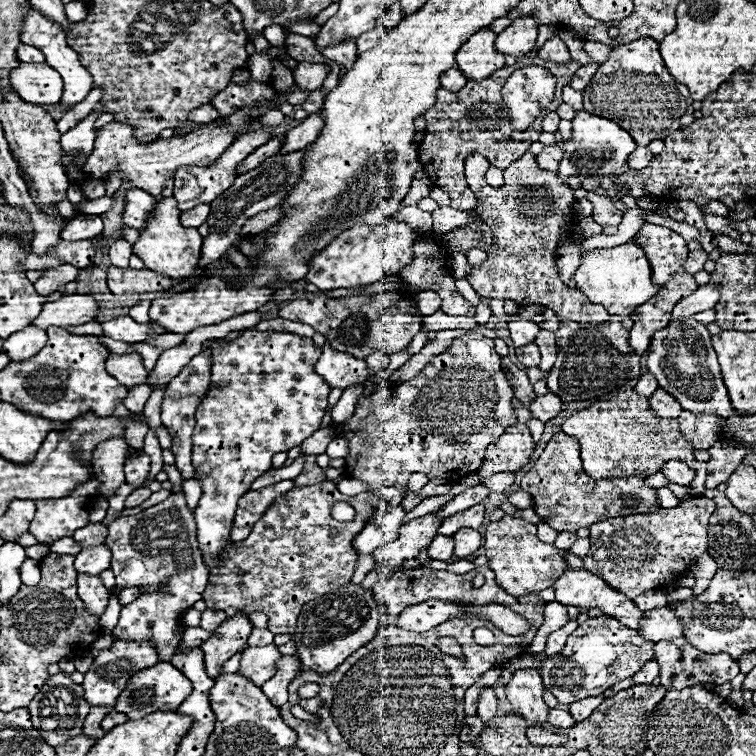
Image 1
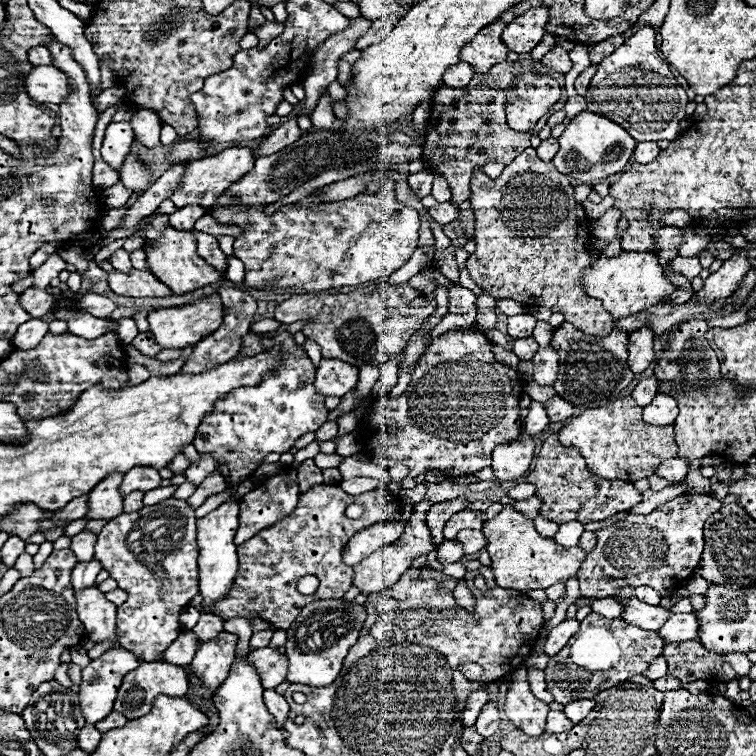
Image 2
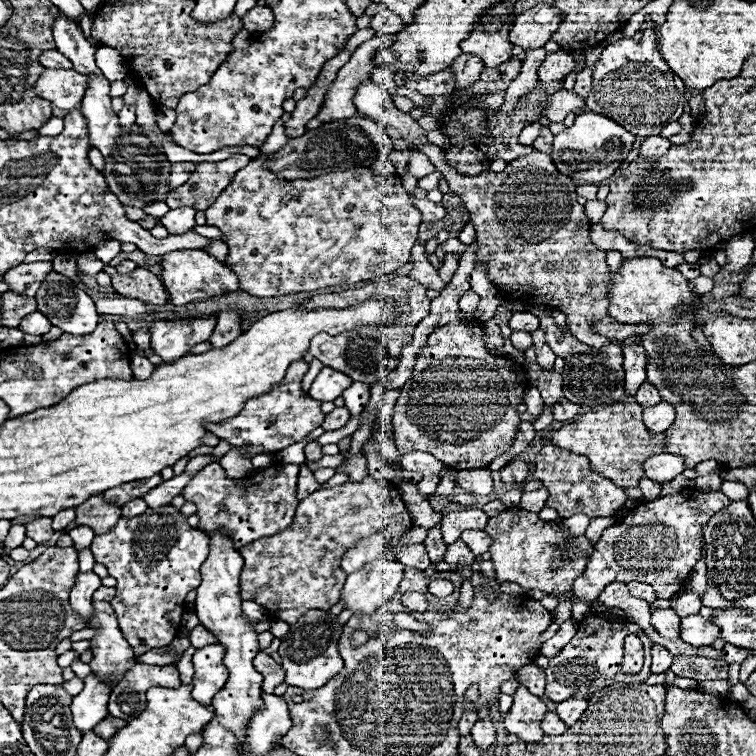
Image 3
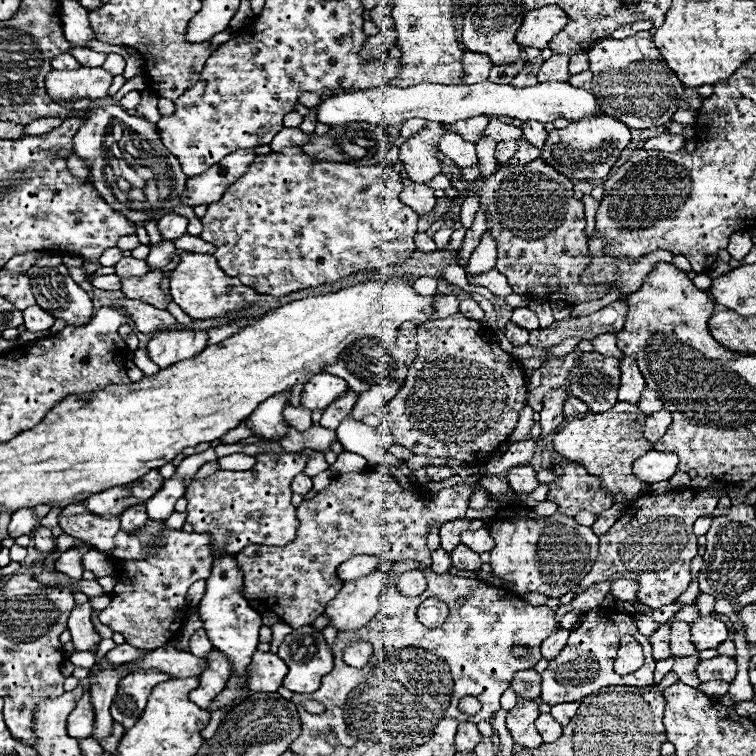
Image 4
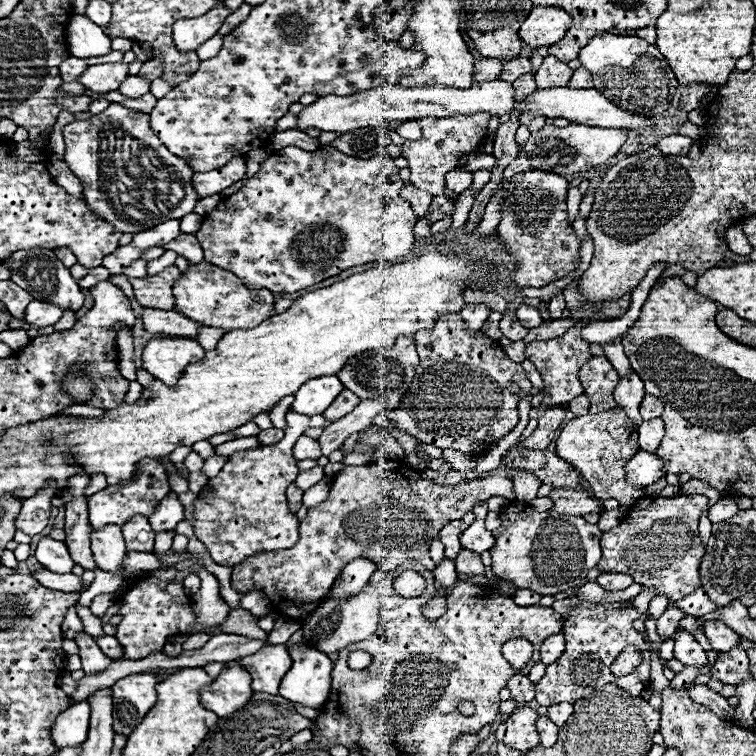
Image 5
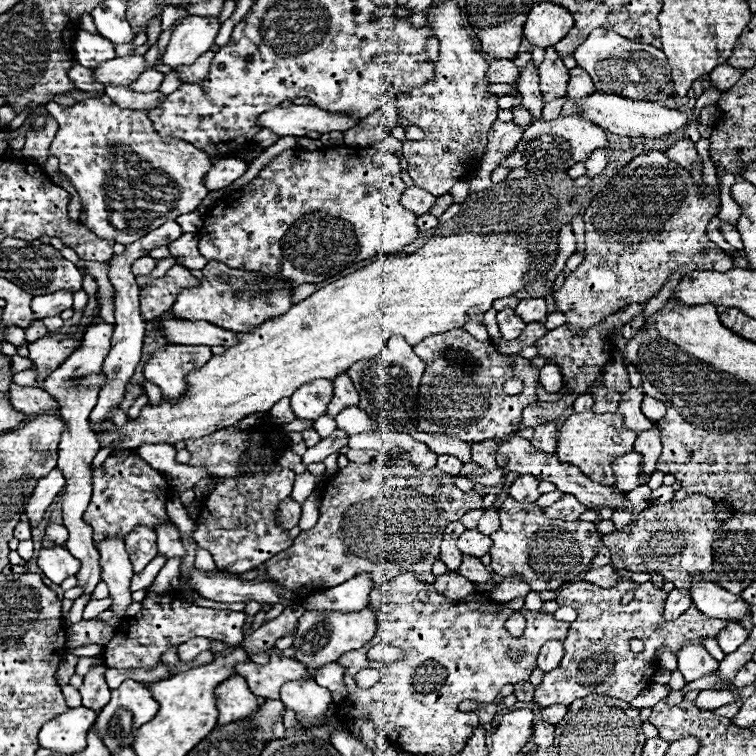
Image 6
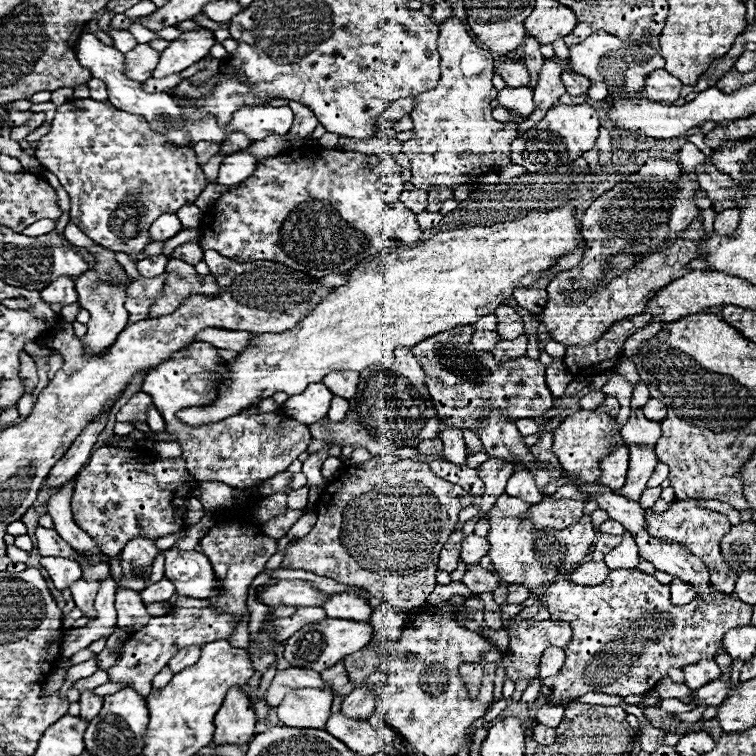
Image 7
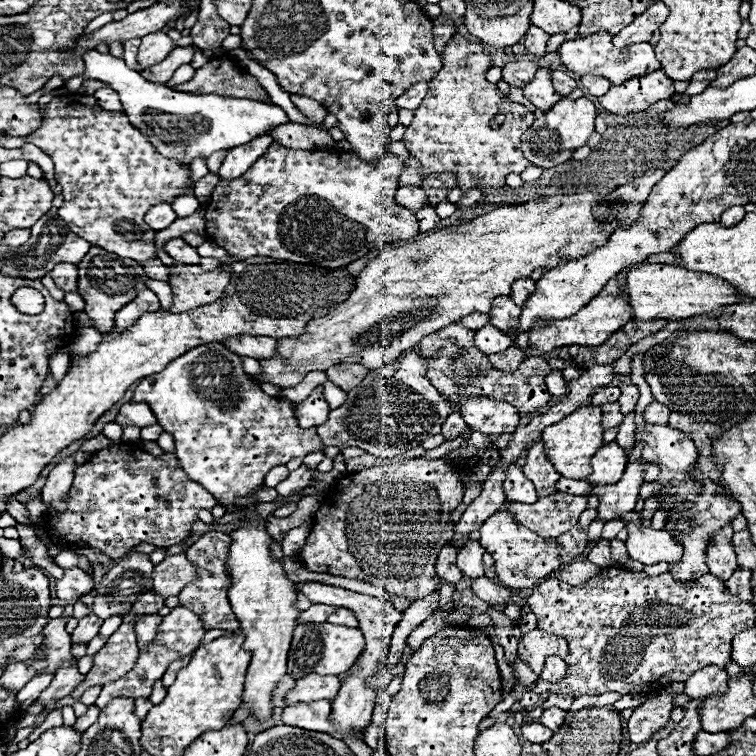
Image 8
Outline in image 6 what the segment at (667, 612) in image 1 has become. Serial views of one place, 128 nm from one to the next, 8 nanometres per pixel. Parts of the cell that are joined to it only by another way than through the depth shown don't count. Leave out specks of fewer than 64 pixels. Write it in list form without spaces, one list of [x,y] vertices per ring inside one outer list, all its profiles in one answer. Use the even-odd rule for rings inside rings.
[[[732,624],[728,626],[728,630],[724,630],[724,634],[720,634],[720,638],[716,638],[720,648],[730,654],[736,652],[746,640],[748,640],[748,628],[744,628],[742,624]]]

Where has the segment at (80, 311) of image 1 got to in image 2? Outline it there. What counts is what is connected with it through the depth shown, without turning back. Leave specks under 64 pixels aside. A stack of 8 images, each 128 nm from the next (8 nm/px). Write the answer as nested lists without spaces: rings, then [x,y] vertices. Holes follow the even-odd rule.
[[[92,292],[80,296],[76,302],[78,302],[80,310],[88,310],[96,318],[110,318],[110,314],[118,308],[110,298],[104,298],[104,296],[92,294]]]

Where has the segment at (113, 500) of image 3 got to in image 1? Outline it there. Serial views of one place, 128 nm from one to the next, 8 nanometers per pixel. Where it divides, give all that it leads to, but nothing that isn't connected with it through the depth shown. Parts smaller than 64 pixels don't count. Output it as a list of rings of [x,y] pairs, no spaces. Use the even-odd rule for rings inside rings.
[[[140,454],[140,458],[130,458],[124,464],[126,482],[134,488],[142,488],[150,474],[150,458],[146,454]]]

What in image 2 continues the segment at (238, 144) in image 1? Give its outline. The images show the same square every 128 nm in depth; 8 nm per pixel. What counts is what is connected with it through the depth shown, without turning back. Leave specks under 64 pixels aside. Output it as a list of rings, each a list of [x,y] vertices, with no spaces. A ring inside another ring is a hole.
[[[228,148],[216,156],[208,156],[204,160],[190,162],[188,172],[184,174],[178,190],[170,196],[170,200],[176,204],[176,208],[184,208],[190,204],[198,204],[198,206],[208,208],[216,202],[216,198],[224,190],[228,190],[234,182],[238,182],[248,170],[250,170],[250,150],[248,148]]]

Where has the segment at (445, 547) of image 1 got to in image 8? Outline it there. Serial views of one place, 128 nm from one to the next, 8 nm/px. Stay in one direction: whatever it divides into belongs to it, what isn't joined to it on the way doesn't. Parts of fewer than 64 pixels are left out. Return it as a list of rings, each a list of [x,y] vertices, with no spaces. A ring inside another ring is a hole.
[[[484,576],[484,578],[478,578],[476,582],[472,582],[472,590],[474,590],[474,594],[476,594],[480,600],[488,602],[490,606],[500,606],[500,604],[508,606],[508,604],[512,604],[512,602],[510,602],[512,592],[510,592],[508,588],[500,586],[498,582],[486,578],[486,576]]]

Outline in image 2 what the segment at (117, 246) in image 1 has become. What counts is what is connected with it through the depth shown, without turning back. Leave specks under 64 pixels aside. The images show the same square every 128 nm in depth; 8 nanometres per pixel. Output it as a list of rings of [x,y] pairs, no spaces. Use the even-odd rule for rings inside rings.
[[[116,250],[114,254],[112,254],[112,258],[110,258],[110,262],[112,262],[112,266],[116,268],[116,270],[120,270],[120,272],[128,272],[128,270],[132,270],[132,262],[130,262],[130,254],[126,252],[126,250]]]

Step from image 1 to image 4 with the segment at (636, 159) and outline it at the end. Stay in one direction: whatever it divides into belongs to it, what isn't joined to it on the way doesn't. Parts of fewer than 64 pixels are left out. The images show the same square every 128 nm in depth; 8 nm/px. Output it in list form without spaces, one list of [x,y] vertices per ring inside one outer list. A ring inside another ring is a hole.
[[[660,134],[660,136],[654,136],[650,140],[644,142],[644,150],[662,150],[662,152],[678,152],[684,148],[684,138],[678,136],[678,134]]]

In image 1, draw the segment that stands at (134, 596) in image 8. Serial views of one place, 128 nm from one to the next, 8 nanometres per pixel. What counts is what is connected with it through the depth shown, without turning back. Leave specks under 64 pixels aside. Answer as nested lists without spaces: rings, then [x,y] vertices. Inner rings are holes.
[[[140,488],[140,490],[134,490],[134,492],[126,498],[126,508],[134,508],[134,506],[142,504],[142,502],[144,502],[150,494],[152,494],[152,490],[150,490],[150,488]]]

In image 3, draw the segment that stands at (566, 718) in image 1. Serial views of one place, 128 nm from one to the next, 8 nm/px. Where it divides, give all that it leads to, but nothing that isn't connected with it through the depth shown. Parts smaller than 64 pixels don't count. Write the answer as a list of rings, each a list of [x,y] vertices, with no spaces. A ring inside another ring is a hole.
[[[546,712],[544,720],[542,720],[542,730],[546,736],[558,736],[558,734],[564,734],[564,730],[568,730],[568,726],[564,726],[564,722],[560,722],[560,718],[554,712]]]

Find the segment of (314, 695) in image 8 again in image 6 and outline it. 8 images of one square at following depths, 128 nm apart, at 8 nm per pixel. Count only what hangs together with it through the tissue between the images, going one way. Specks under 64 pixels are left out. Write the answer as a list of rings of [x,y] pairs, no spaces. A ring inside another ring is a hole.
[[[270,650],[270,662],[262,668],[258,668],[254,662],[248,662],[244,666],[236,666],[238,674],[242,674],[248,682],[248,688],[268,700],[278,700],[282,684],[290,680],[308,680],[312,674],[300,666],[294,658],[280,658],[280,650]]]

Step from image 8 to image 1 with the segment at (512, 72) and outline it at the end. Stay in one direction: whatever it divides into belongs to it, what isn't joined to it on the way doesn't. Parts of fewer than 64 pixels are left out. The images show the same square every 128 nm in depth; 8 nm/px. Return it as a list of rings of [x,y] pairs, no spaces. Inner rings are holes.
[[[450,68],[442,74],[442,88],[450,90],[450,92],[456,92],[460,88],[464,88],[468,82],[468,78],[464,74],[460,74],[458,68]]]

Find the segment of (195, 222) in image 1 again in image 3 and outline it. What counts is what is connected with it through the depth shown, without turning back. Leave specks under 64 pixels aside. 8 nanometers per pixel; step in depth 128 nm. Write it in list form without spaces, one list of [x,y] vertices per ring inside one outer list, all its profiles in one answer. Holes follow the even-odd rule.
[[[176,208],[176,210],[170,210],[162,218],[162,226],[170,234],[186,234],[196,226],[194,216],[196,216],[196,210],[192,210],[192,208]]]

